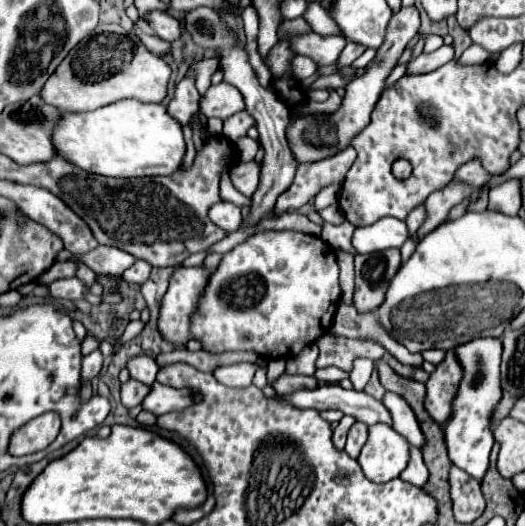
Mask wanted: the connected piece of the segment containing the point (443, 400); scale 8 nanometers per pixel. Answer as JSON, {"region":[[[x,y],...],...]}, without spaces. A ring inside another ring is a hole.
{"region":[[[449,351],[445,361],[441,365],[437,365],[435,373],[425,383],[425,387],[427,387],[425,407],[437,423],[447,421],[447,415],[451,411],[451,399],[455,395],[459,379],[461,379],[459,361],[455,359],[453,351]]]}

